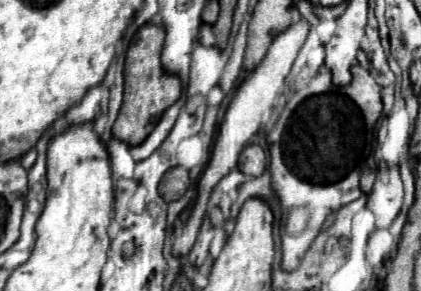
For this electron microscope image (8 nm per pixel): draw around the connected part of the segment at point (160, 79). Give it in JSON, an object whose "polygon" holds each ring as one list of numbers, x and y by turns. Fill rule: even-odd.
{"polygon":[[144,25,132,37,130,47,126,51,126,65,124,65,124,103,118,113,118,119,112,127,112,137,124,141,126,145,140,145,152,129,158,125,162,113,174,105,182,93,180,79,176,75,168,75,162,69,160,53,164,43,164,29,154,25]]}

